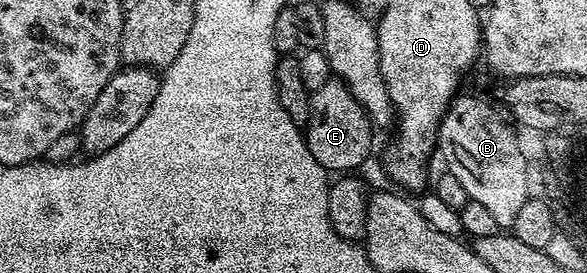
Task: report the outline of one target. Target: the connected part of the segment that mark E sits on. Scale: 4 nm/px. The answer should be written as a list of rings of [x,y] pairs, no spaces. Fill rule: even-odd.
[[[331,79],[323,87],[312,90],[309,98],[309,123],[303,129],[305,142],[327,171],[357,171],[373,149],[375,126],[363,106],[353,98],[345,82]]]

